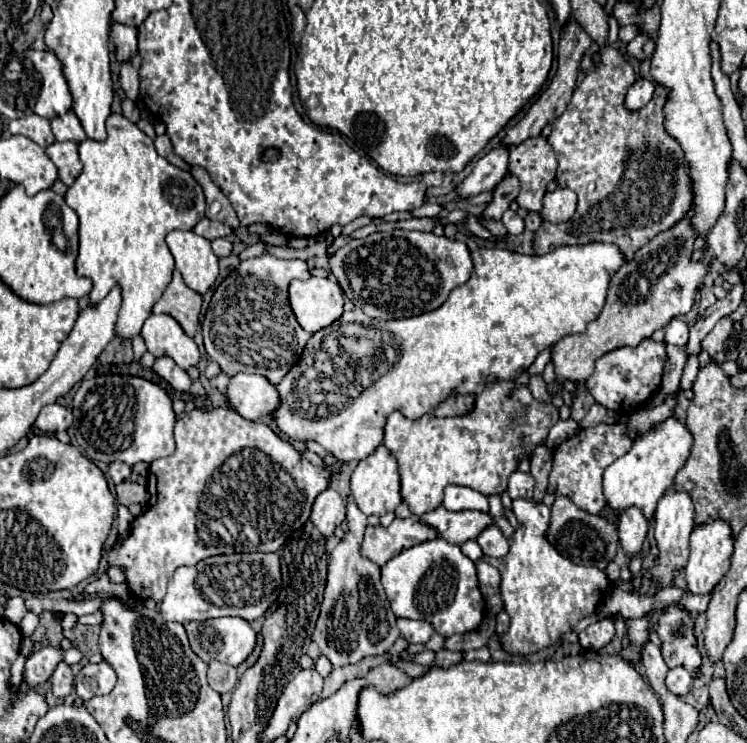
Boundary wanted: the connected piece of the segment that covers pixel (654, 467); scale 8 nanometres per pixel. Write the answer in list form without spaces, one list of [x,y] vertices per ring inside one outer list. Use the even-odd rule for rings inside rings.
[[[670,417],[668,421],[664,421],[664,425],[656,425],[652,433],[638,437],[632,449],[624,457],[616,459],[604,471],[602,485],[604,485],[606,503],[616,513],[622,513],[630,507],[638,507],[646,515],[646,519],[652,519],[658,499],[674,485],[674,477],[688,461],[690,449],[692,449],[692,435],[688,433],[684,423]]]

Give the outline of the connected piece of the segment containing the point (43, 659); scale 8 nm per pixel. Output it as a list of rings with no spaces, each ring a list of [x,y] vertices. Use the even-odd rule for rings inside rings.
[[[48,645],[48,647],[42,647],[38,653],[32,653],[26,659],[24,683],[28,687],[46,683],[62,659],[64,659],[64,649],[60,645]]]

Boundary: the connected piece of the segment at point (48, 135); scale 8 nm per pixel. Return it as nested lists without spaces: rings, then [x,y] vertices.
[[[38,115],[14,119],[8,123],[8,129],[12,135],[24,135],[24,137],[32,139],[34,143],[38,143],[40,147],[48,147],[54,141],[50,121],[44,117],[38,117]]]

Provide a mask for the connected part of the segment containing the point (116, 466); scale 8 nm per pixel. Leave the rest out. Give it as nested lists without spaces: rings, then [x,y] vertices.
[[[112,461],[110,467],[108,467],[108,473],[110,473],[114,483],[122,483],[122,481],[126,481],[130,477],[130,467],[126,463],[122,463],[122,461]]]

